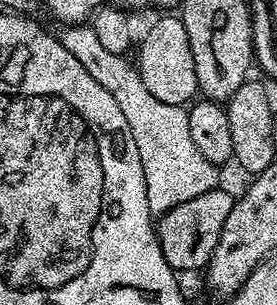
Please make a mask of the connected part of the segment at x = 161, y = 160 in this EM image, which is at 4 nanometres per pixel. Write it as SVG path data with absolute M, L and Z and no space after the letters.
M71 23L64 29L67 30L64 33L60 32L58 39L65 47L65 51L69 51L69 55L73 55L73 59L77 59L77 63L81 63L81 67L85 67L85 71L89 71L89 75L93 75L93 79L97 79L97 83L101 83L101 87L105 87L105 91L109 91L109 95L113 95L117 107L121 107L121 115L125 115L125 123L133 135L133 143L137 143L137 155L141 155L141 167L145 171L145 191L152 214L167 213L173 207L185 203L189 199L197 199L197 195L216 188L220 184L220 170L213 163L209 163L205 159L205 155L201 155L201 151L197 151L193 138L189 136L187 109L173 103L161 103L161 99L153 99L153 95L149 95L145 83L141 83L138 68L132 62L130 65L124 54L108 51L97 39L90 24Z

